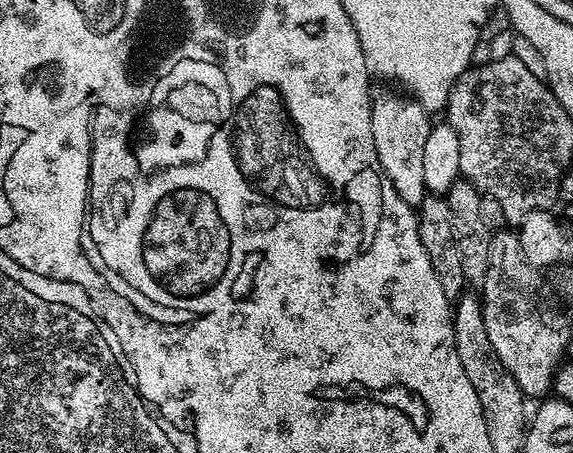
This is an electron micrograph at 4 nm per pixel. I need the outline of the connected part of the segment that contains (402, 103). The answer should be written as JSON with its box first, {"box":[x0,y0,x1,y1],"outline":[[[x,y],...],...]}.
{"box":[371,94,432,208],"outline":[[[382,94],[371,101],[372,140],[376,144],[376,156],[384,176],[392,180],[392,188],[396,188],[400,200],[416,208],[428,197],[424,184],[424,143],[428,141],[432,119],[428,111],[413,98],[401,97]]]}

